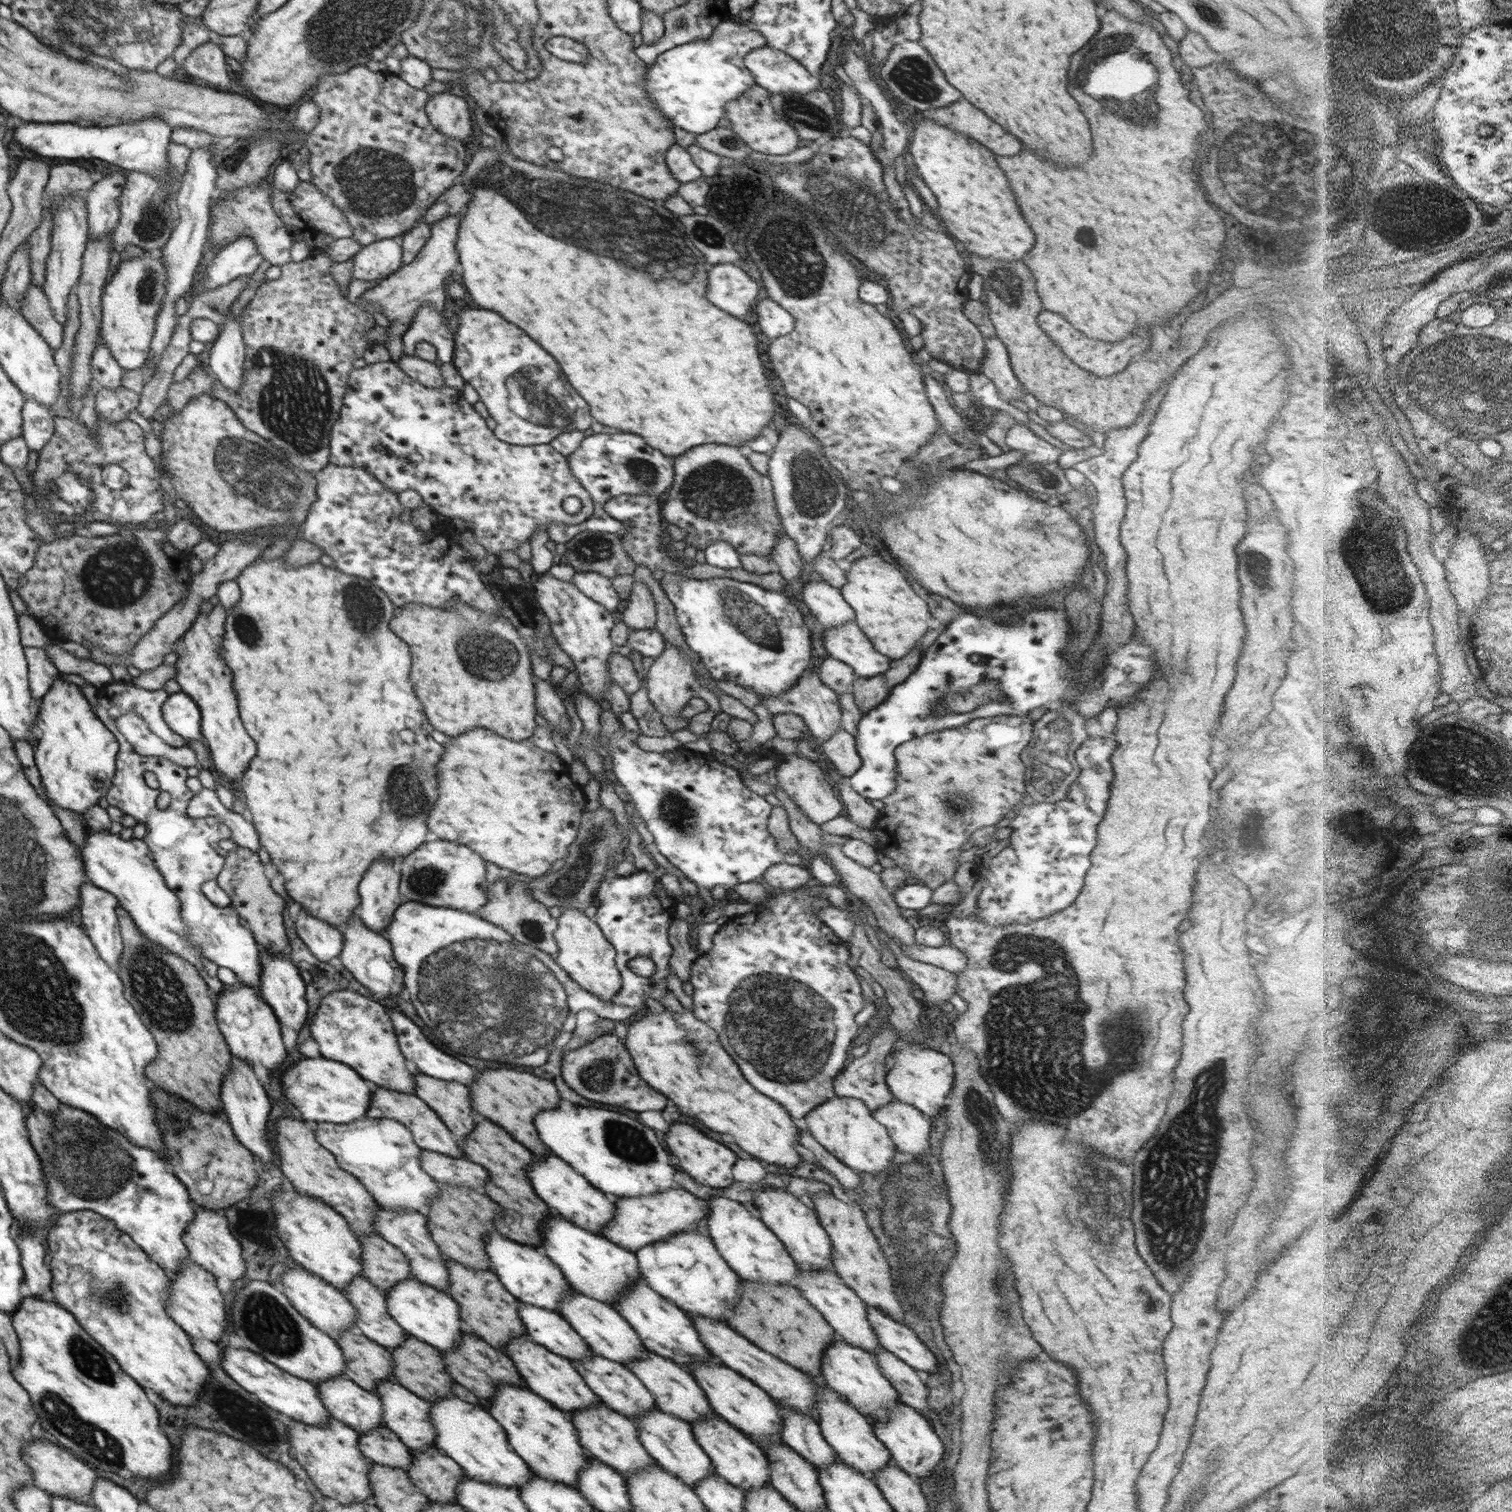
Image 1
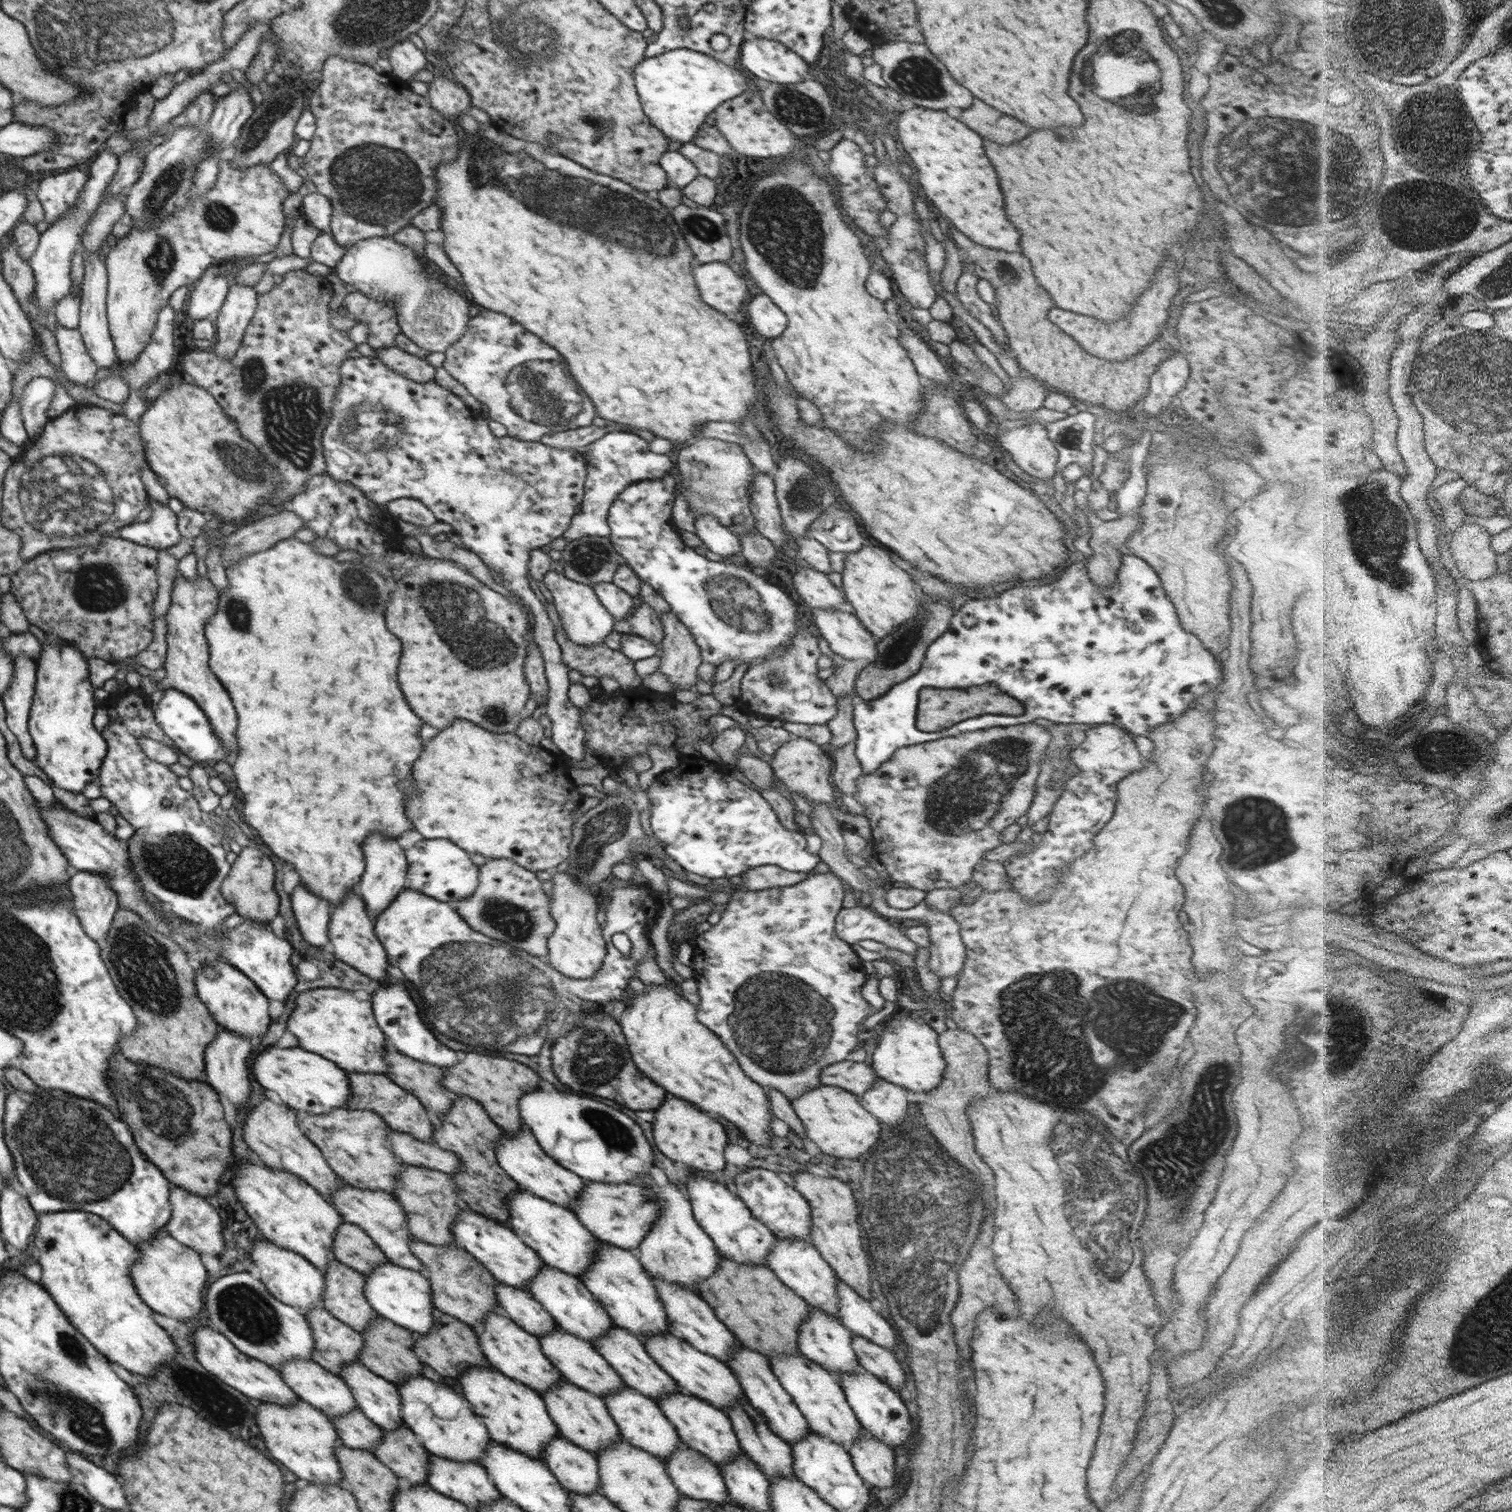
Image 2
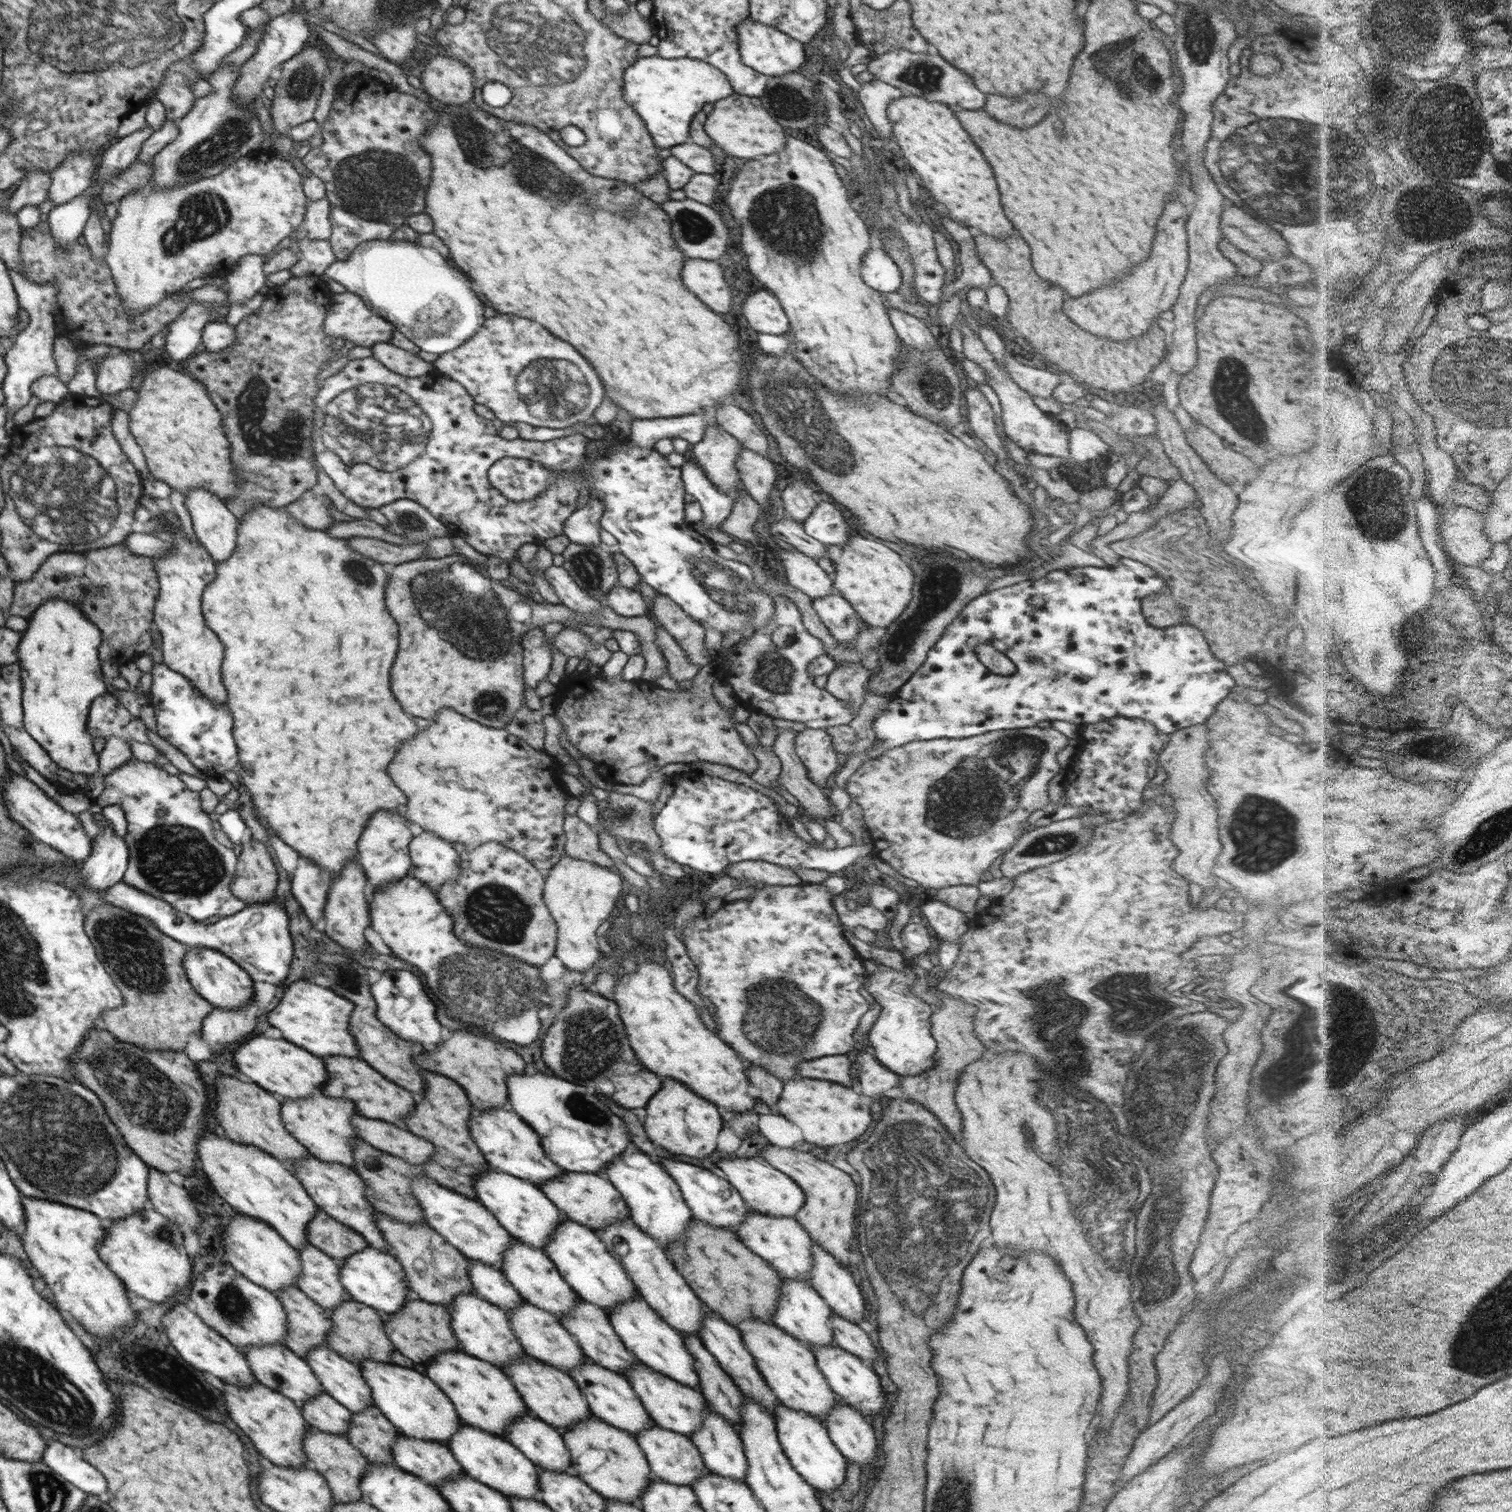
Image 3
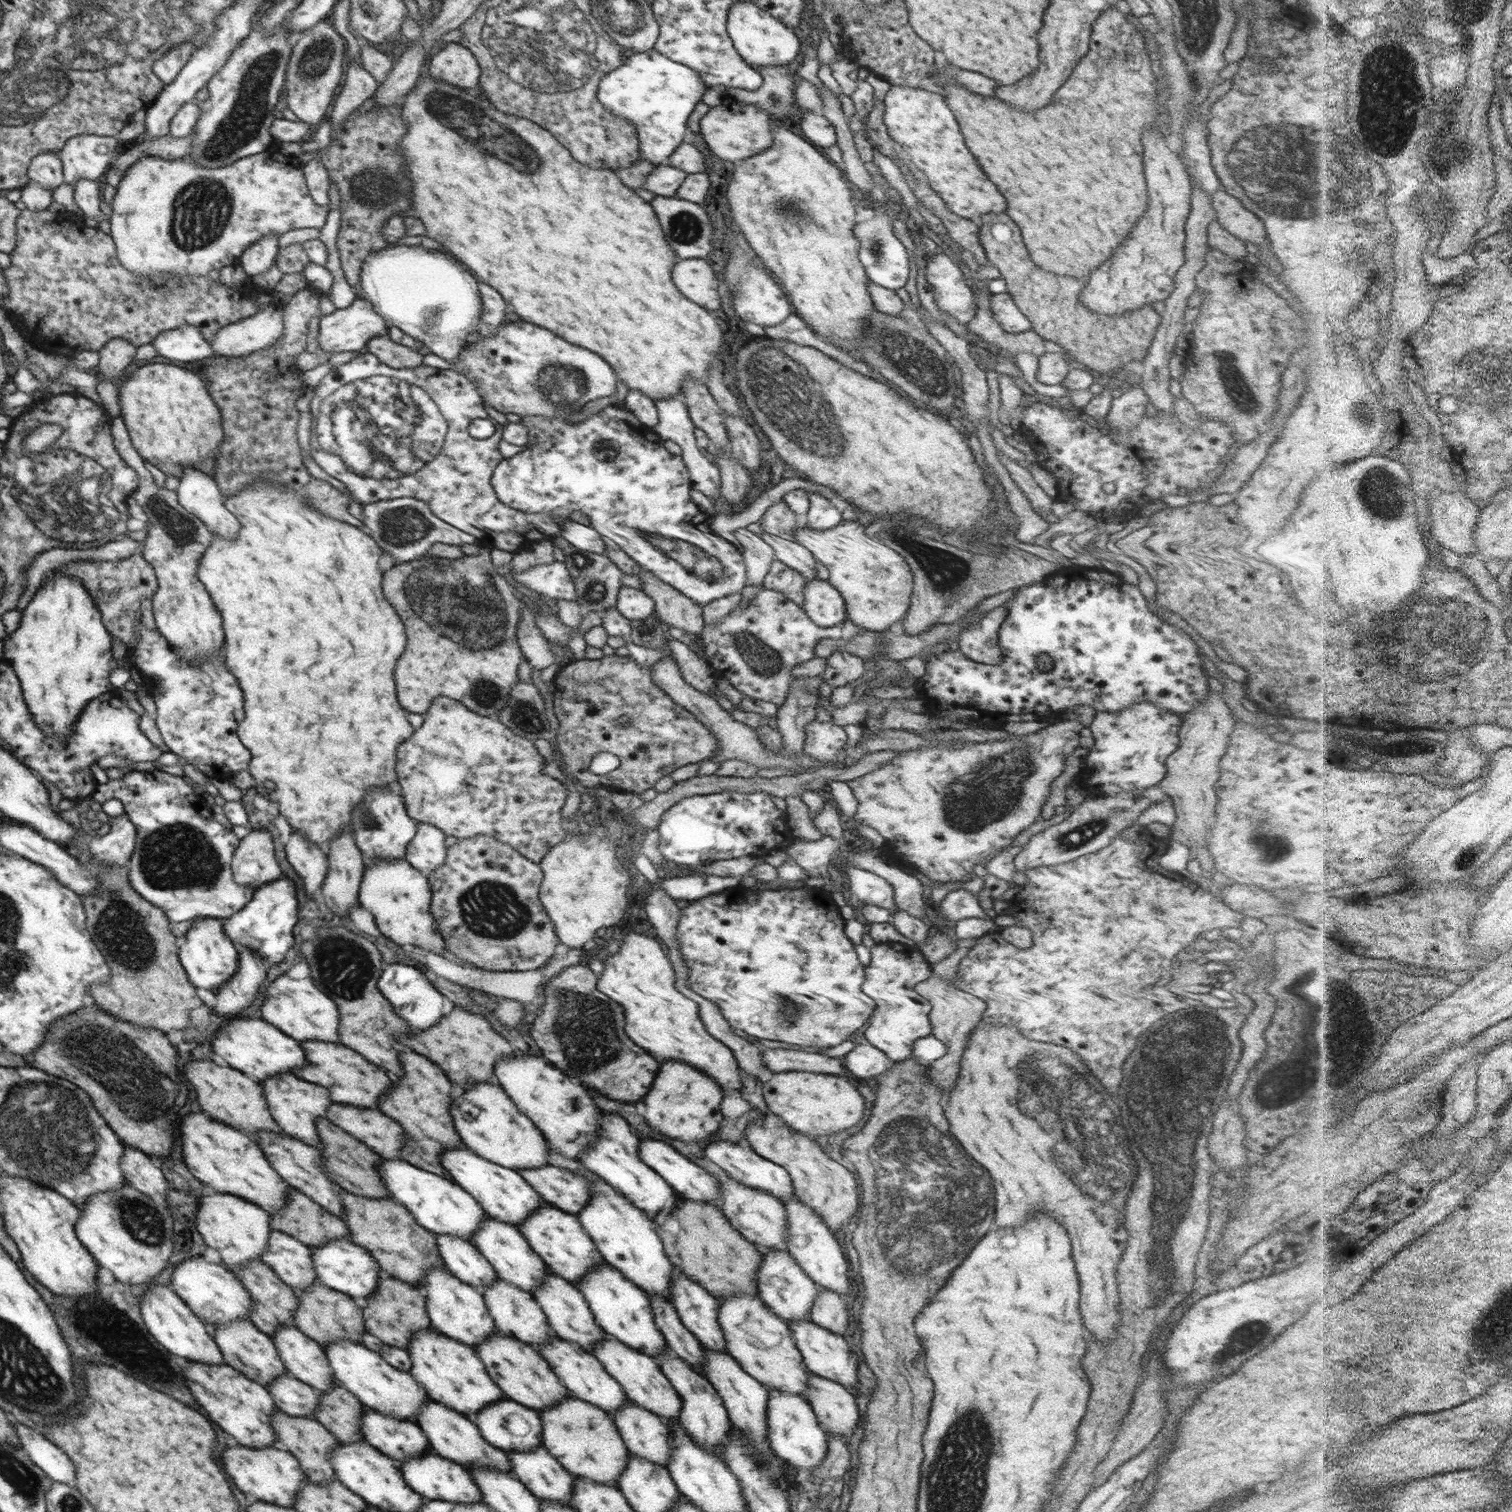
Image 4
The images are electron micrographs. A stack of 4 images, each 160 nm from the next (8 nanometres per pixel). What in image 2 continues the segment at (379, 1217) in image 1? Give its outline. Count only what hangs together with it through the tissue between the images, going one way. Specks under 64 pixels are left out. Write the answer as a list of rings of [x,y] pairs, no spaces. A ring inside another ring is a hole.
[[[344,1182],[331,1196],[330,1204],[334,1209],[337,1209],[345,1223],[362,1228],[374,1241],[374,1244],[380,1247],[387,1260],[393,1262],[392,1264],[425,1274],[426,1267],[410,1251],[410,1242],[412,1242],[413,1237],[408,1229],[406,1213],[392,1193],[359,1189]]]

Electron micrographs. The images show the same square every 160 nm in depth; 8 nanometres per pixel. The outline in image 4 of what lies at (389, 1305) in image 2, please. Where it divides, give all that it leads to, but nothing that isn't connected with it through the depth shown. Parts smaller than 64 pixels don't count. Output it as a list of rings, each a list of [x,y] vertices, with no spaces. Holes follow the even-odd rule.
[[[348,1239],[332,1240],[330,1244],[311,1248],[311,1261],[318,1277],[318,1283],[338,1292],[355,1296],[369,1297],[378,1287],[384,1272],[377,1260],[366,1249],[354,1245]]]

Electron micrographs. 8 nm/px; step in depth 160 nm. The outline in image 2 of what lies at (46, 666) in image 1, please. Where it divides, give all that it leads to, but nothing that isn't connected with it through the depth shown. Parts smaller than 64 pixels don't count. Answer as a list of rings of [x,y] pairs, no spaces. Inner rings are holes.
[[[21,654],[14,659],[11,683],[1,696],[5,722],[16,736],[22,755],[35,762],[36,748],[28,730],[29,712],[36,684],[36,659]]]

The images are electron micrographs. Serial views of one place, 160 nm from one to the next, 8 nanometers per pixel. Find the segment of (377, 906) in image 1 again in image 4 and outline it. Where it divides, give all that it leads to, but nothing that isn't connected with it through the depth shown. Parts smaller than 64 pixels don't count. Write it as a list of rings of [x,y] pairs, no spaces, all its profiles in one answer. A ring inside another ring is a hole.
[[[374,788],[366,794],[366,800],[358,804],[352,812],[352,831],[355,843],[372,862],[380,860],[404,860],[406,849],[417,831],[417,823],[408,816],[402,796],[394,794],[390,788]]]

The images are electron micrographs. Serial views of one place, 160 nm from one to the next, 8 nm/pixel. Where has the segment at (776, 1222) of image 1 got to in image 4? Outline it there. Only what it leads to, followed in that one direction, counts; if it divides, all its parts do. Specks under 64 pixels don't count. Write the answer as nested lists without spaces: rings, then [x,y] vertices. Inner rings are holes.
[[[718,1140],[706,1146],[704,1156],[708,1160],[712,1160],[714,1164],[718,1164],[720,1168],[730,1173],[733,1179],[736,1179],[743,1185],[769,1192],[770,1195],[780,1200],[796,1197],[788,1171],[782,1168],[782,1165],[774,1164],[766,1157],[760,1156],[753,1149],[742,1148],[739,1143],[728,1140]]]

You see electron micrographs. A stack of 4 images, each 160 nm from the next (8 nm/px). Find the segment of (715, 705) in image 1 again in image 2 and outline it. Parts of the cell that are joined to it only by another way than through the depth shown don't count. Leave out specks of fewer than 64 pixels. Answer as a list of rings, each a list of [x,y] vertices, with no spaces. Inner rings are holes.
[[[671,610],[661,613],[665,637],[661,642],[659,670],[677,686],[676,690],[695,690],[702,652],[692,633]]]

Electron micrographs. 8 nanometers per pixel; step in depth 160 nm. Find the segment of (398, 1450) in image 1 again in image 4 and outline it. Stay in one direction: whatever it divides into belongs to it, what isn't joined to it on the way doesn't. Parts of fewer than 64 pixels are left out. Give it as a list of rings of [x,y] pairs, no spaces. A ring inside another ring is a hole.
[[[290,1374],[277,1376],[265,1386],[278,1410],[290,1416],[313,1418],[319,1391]]]

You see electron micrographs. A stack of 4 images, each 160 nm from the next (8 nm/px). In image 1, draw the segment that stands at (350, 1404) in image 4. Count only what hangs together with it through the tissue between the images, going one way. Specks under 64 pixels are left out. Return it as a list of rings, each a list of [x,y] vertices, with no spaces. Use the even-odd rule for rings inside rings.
[[[436,1447],[411,1452],[411,1465],[407,1470],[410,1483],[422,1491],[430,1501],[455,1502],[458,1484],[466,1477],[464,1469]]]

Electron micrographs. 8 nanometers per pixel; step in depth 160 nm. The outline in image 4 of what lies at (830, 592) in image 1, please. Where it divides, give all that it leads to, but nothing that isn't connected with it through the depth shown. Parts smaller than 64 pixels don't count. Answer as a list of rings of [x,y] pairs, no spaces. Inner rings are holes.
[[[766,531],[760,536],[774,549],[776,559],[797,570],[807,582],[817,579],[815,571],[817,560],[807,548],[794,540],[789,541]]]

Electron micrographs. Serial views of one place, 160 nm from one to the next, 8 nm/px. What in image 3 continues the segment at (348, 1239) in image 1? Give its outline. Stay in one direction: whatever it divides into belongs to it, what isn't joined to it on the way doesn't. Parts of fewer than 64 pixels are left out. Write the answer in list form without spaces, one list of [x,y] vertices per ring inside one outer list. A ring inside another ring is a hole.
[[[212,1132],[197,1142],[196,1163],[218,1196],[238,1213],[272,1227],[295,1250],[310,1245],[308,1224],[320,1208],[308,1196],[289,1166],[258,1147],[228,1141]]]

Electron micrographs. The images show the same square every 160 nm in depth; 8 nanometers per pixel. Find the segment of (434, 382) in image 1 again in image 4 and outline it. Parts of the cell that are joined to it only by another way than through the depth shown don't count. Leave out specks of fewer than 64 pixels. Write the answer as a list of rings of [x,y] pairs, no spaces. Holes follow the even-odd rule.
[[[389,336],[371,338],[365,350],[395,369],[414,368],[423,364],[423,355],[418,353],[418,350],[398,344]]]

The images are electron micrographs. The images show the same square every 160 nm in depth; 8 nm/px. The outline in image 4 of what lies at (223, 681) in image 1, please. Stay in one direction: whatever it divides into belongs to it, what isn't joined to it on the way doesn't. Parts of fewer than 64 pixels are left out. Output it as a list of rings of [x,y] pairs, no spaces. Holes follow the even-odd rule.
[[[121,416],[112,418],[112,443],[123,461],[138,475],[138,488],[132,498],[148,517],[148,534],[140,554],[152,565],[158,588],[151,596],[157,629],[181,655],[193,665],[203,665],[222,655],[225,644],[222,615],[218,612],[210,593],[200,582],[197,568],[202,553],[210,546],[213,535],[206,524],[188,512],[178,501],[177,491],[157,486],[154,476],[146,469],[144,459],[134,448]]]

